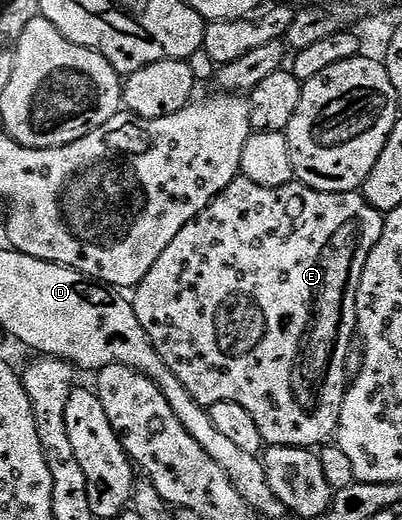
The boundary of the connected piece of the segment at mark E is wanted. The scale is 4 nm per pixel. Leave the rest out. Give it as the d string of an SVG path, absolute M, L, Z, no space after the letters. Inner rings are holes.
M238 177L223 193L216 195L187 226L163 249L159 261L151 265L147 277L138 283L131 295L131 302L135 309L135 317L139 317L139 325L149 335L149 340L159 357L183 381L183 389L199 401L199 405L206 409L219 405L223 401L231 401L235 405L243 405L251 417L255 417L255 425L259 425L259 433L263 441L270 447L308 447L320 448L328 444L337 434L337 422L341 406L345 400L347 390L347 375L345 366L349 363L349 349L355 343L357 329L357 290L359 281L363 277L363 265L367 265L369 251L379 241L385 228L382 212L376 211L365 199L364 194L357 191L331 193L330 191L316 191L305 183L291 182L278 187L264 187L255 185L255 181ZM343 305L341 317L325 315L325 309Z

